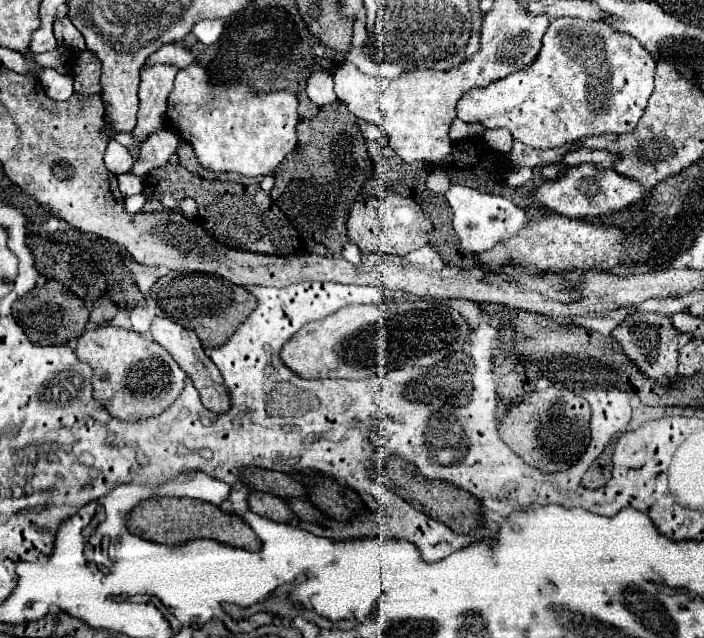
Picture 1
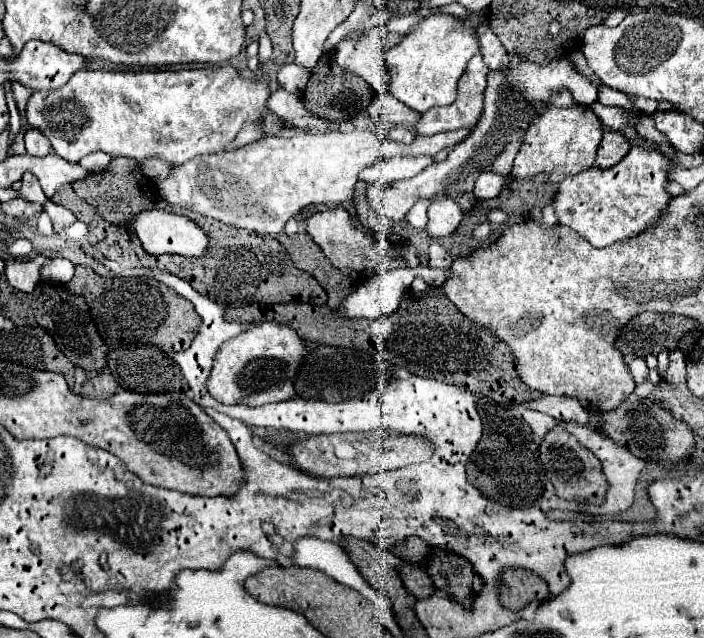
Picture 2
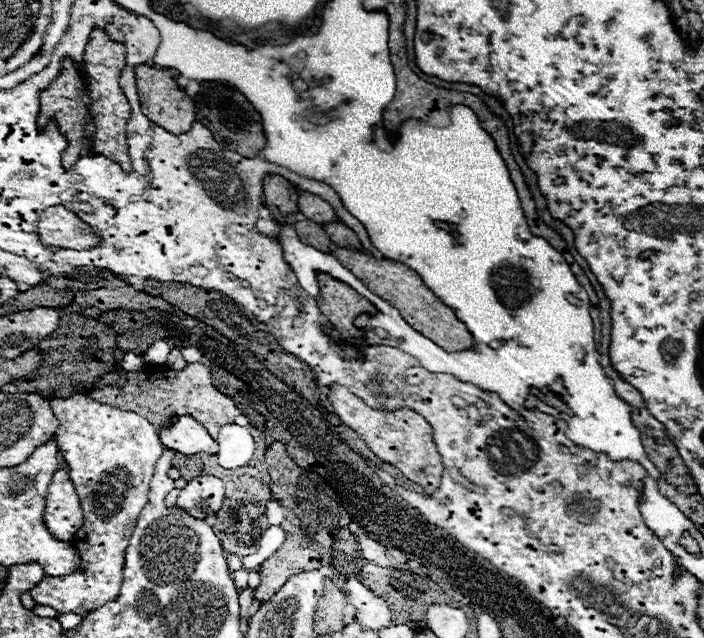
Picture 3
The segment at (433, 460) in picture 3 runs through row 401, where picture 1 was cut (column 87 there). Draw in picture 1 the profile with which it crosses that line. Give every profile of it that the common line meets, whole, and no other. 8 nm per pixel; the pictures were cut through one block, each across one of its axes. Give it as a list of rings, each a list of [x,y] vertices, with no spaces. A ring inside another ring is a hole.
[[[112,324],[86,330],[76,342],[76,354],[94,370],[94,396],[120,420],[138,420],[142,416],[158,414],[162,408],[168,408],[184,388],[186,372],[176,360],[152,338],[134,330],[116,328]]]

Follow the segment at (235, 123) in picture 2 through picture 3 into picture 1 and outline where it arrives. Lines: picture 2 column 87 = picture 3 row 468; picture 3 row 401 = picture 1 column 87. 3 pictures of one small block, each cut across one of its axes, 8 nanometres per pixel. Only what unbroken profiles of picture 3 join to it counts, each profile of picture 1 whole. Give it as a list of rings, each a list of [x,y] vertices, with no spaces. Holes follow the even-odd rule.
[[[84,50],[78,54],[76,64],[72,66],[72,74],[74,74],[74,92],[82,94],[82,96],[90,96],[90,94],[100,94],[100,60]]]

